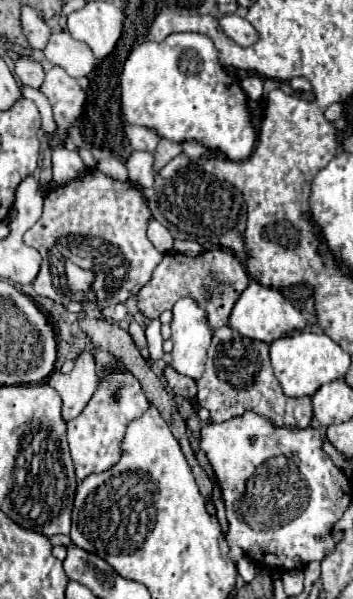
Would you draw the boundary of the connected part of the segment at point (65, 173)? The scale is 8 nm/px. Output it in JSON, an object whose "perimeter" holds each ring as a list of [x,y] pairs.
{"perimeter":[[[63,146],[53,150],[53,180],[55,184],[71,182],[85,174],[85,164],[77,152],[71,152]]]}

